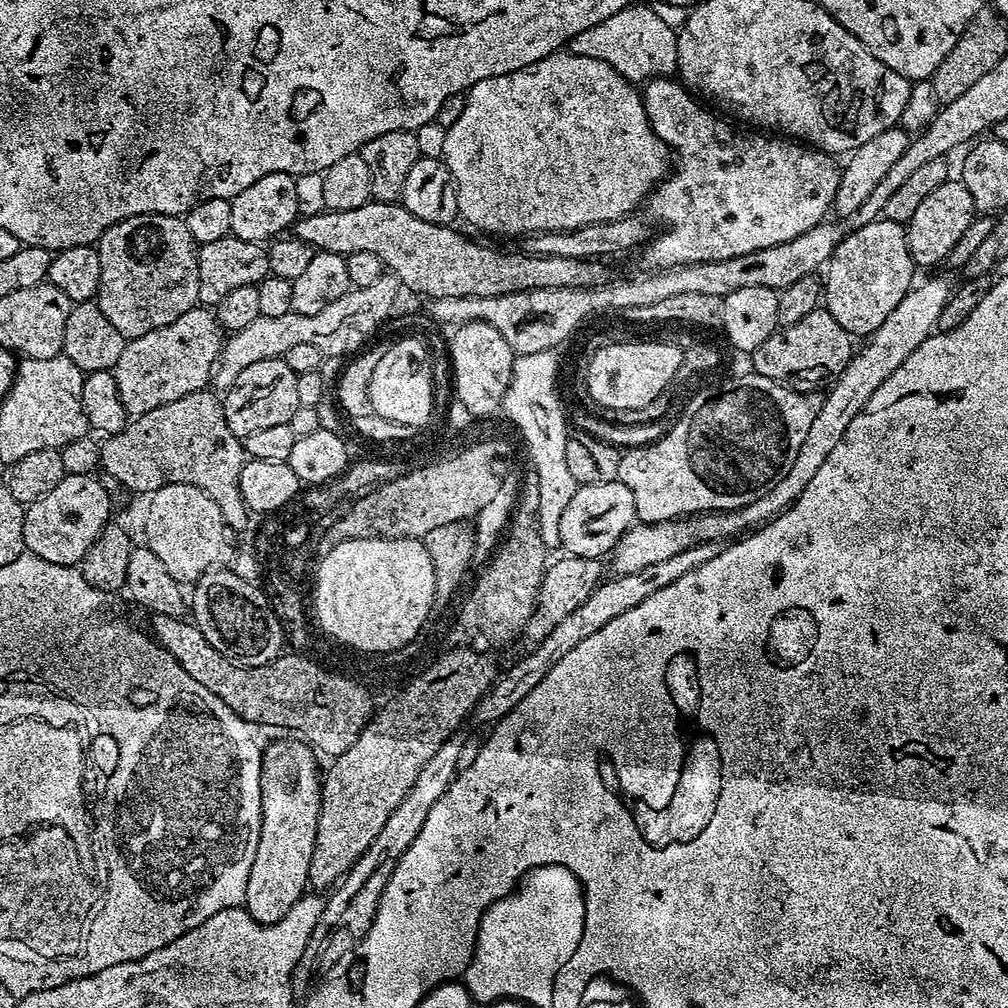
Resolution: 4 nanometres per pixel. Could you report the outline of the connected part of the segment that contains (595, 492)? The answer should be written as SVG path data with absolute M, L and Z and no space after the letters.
M618 478L579 485L569 495L566 510L562 512L559 523L561 549L570 556L601 559L611 553L622 534L632 527L636 519L633 490Z

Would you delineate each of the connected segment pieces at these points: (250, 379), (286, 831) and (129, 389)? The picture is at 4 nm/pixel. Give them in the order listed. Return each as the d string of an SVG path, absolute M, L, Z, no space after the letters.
M283 358L254 362L254 366L246 366L246 370L242 370L242 374L238 374L236 381L223 393L222 403L226 424L241 438L270 426L291 424L294 410L301 408L298 402L298 376L290 370L290 366L286 366Z
M307 739L276 740L262 752L262 834L258 838L258 854L250 866L250 882L246 882L243 907L260 924L273 924L286 916L290 906L305 895L309 887L310 854L314 854L314 838L318 834L322 768L316 765L318 752Z
M204 306L186 310L186 314L170 322L170 326L127 341L111 374L118 382L118 392L122 394L122 404L129 417L158 410L158 406L166 406L166 402L178 402L178 398L186 398L186 394L207 389L225 341L226 333L220 321Z

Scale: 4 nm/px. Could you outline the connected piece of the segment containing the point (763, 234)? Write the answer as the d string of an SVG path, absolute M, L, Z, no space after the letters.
M658 76L647 81L642 88L642 99L652 129L668 145L674 157L670 174L652 189L652 195L646 201L646 208L664 223L665 228L664 236L653 235L642 249L649 269L665 270L680 264L714 262L738 258L754 250L766 250L790 242L790 238L798 238L798 234L806 234L806 230L829 215L841 169L829 153L791 138L745 130L735 123L727 124L722 117L707 112L703 108L705 105L676 78Z

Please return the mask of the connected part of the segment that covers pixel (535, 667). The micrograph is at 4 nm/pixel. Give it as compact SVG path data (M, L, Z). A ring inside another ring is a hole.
M708 540L706 543L694 544L690 549L674 554L673 557L666 558L665 561L656 562L651 566L646 566L643 570L635 571L634 574L615 575L611 577L612 580L601 581L582 606L578 606L577 610L562 618L562 621L554 626L554 629L546 638L535 643L533 647L535 649L530 654L514 663L505 675L503 673L497 679L487 695L480 699L472 709L471 724L480 726L489 723L488 725L491 725L501 720L522 698L526 698L526 695L530 694L542 682L542 678L554 668L555 663L564 657L569 650L574 650L579 642L590 638L591 634L600 630L602 626L606 626L606 623L610 620L618 618L620 614L638 606L640 602L644 602L655 591L662 590L663 586L676 582L678 578L682 578L682 575L688 574L690 570L697 569L698 566L710 562L711 559L716 558L721 553L723 547L721 541Z

